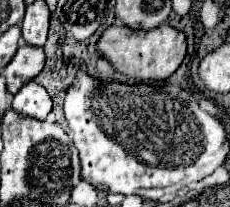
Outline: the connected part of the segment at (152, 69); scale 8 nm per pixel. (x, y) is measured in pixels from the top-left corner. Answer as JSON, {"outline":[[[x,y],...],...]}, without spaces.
{"outline":[[[121,24],[105,28],[97,40],[97,52],[109,58],[115,72],[133,82],[159,82],[167,80],[183,62],[187,50],[185,34],[169,24],[161,24],[153,30],[129,30]]]}

